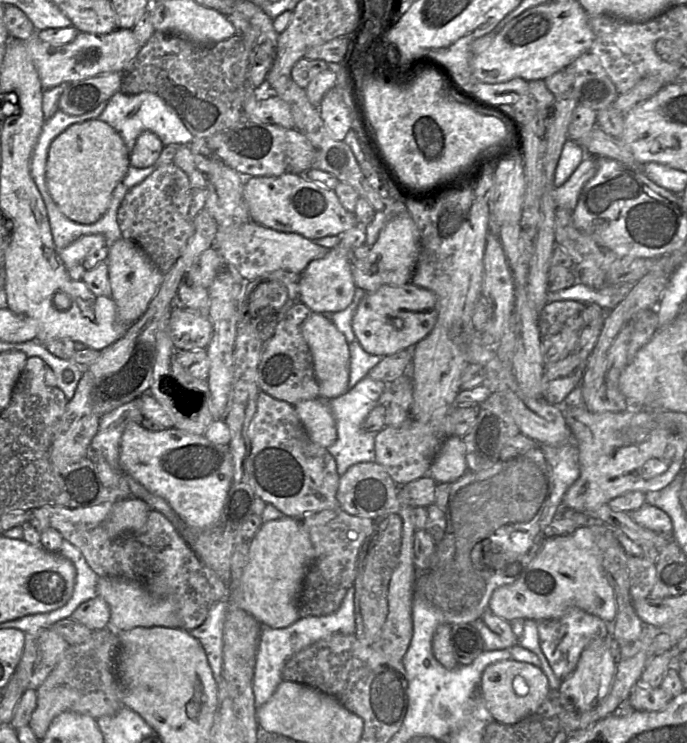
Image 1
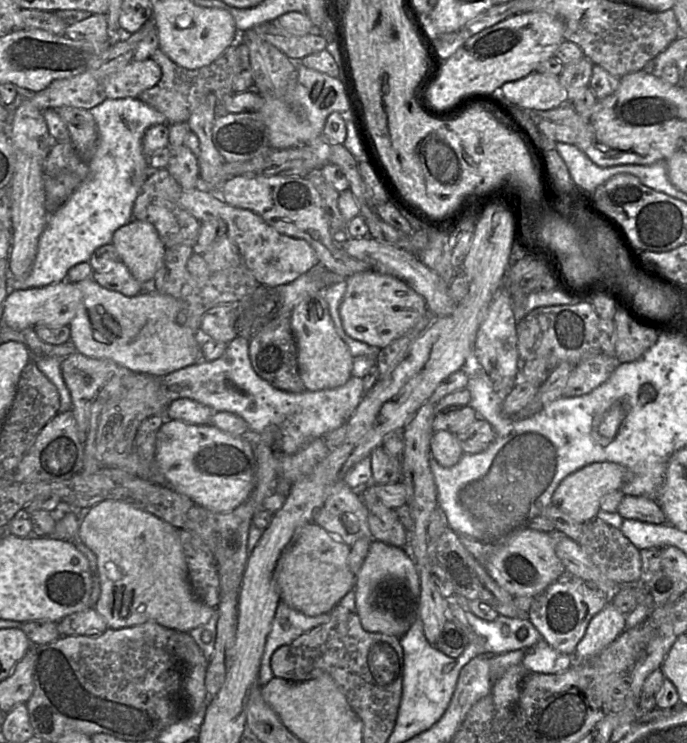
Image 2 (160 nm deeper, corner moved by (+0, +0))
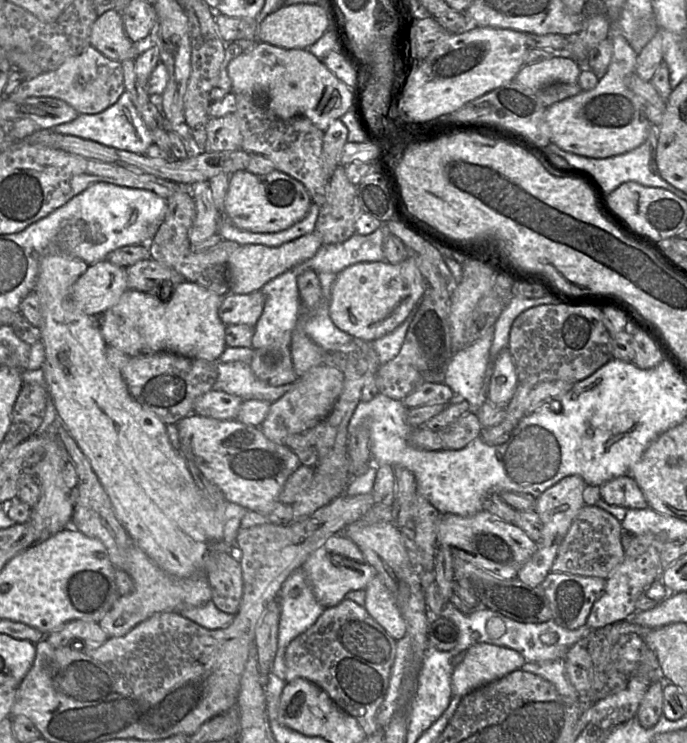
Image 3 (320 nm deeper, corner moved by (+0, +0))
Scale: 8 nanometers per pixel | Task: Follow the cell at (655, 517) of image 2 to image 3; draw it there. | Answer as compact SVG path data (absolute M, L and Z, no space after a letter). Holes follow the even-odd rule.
M631 476L617 477L599 487L601 498L609 505L627 509L649 507L642 490Z

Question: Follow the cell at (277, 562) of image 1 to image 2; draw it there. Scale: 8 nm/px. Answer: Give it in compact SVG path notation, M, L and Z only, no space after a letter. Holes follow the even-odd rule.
M310 522L302 526L293 543L277 561L273 581L281 602L308 616L330 612L352 589L356 575L350 570L350 546L332 536L321 526Z

